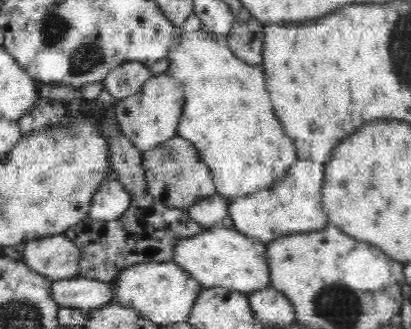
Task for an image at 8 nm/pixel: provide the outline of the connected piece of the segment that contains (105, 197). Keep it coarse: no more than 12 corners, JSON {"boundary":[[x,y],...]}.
{"boundary":[[117,176],[92,200],[88,216],[114,220],[123,215],[131,195]]}

